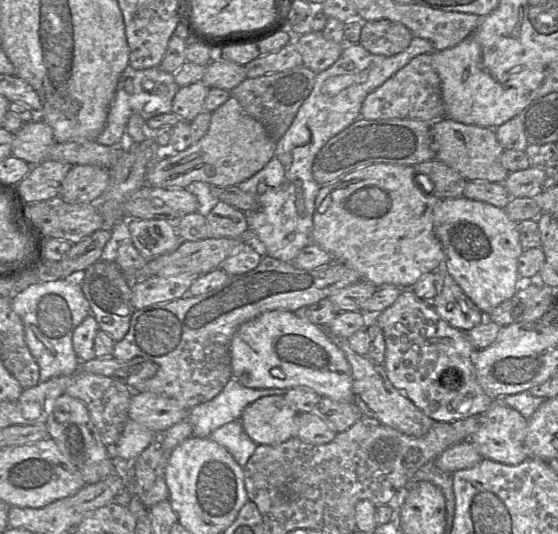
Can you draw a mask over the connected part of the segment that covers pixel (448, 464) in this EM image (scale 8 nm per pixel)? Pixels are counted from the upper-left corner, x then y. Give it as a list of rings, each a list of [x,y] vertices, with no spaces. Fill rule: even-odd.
[[[464,440],[445,449],[433,461],[440,470],[452,474],[475,466],[481,459],[472,442]]]

